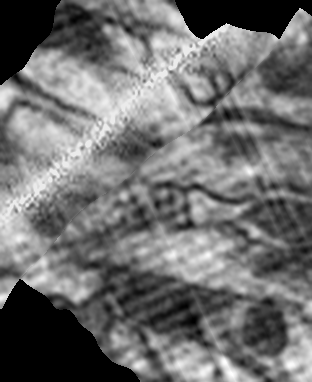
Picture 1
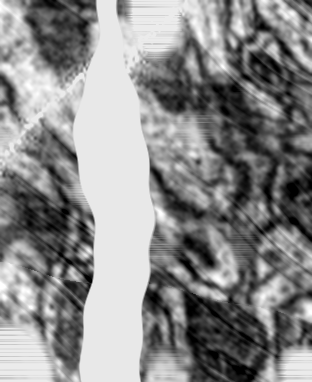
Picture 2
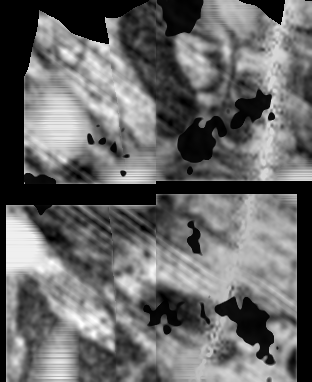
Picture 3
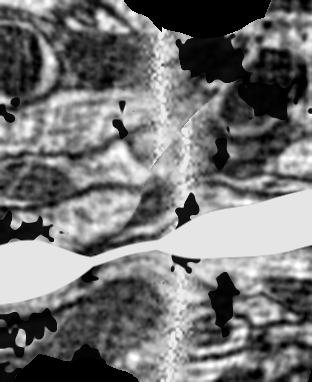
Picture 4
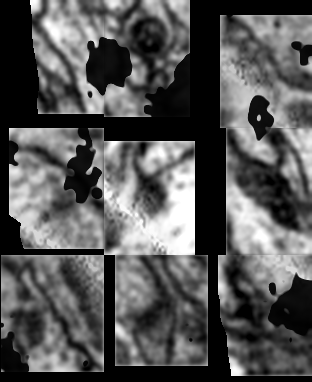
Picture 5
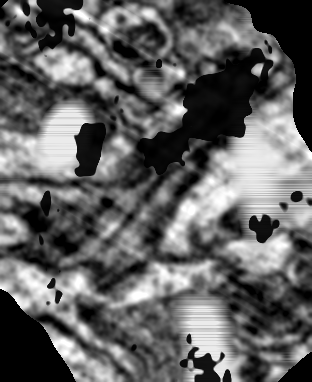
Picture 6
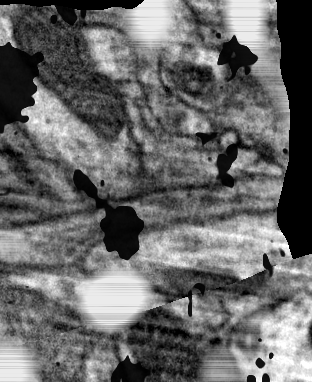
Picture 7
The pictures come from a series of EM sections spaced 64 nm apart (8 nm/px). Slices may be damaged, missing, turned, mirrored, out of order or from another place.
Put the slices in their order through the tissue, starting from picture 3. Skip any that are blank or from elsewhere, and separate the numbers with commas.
3, 6, 7, 2, 5, 1, 4

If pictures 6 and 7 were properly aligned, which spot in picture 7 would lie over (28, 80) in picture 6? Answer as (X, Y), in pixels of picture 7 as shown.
(76, 42)

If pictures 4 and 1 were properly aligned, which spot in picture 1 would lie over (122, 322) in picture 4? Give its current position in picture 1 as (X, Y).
(299, 64)

